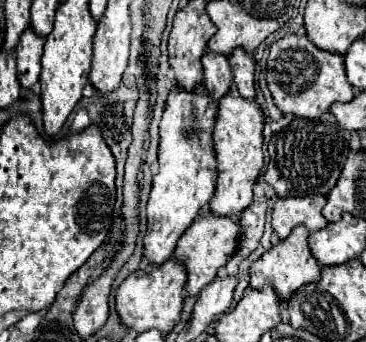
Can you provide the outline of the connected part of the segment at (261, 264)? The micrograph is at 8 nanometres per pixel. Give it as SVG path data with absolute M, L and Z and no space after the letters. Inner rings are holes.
M297 225L291 235L283 241L279 241L275 247L271 247L269 251L265 251L251 267L251 287L253 289L261 289L265 285L275 287L275 293L279 295L279 299L289 299L301 285L307 285L311 281L319 279L321 273L321 265L317 263L317 259L311 255L309 251L309 243L307 243L309 231L305 225Z

